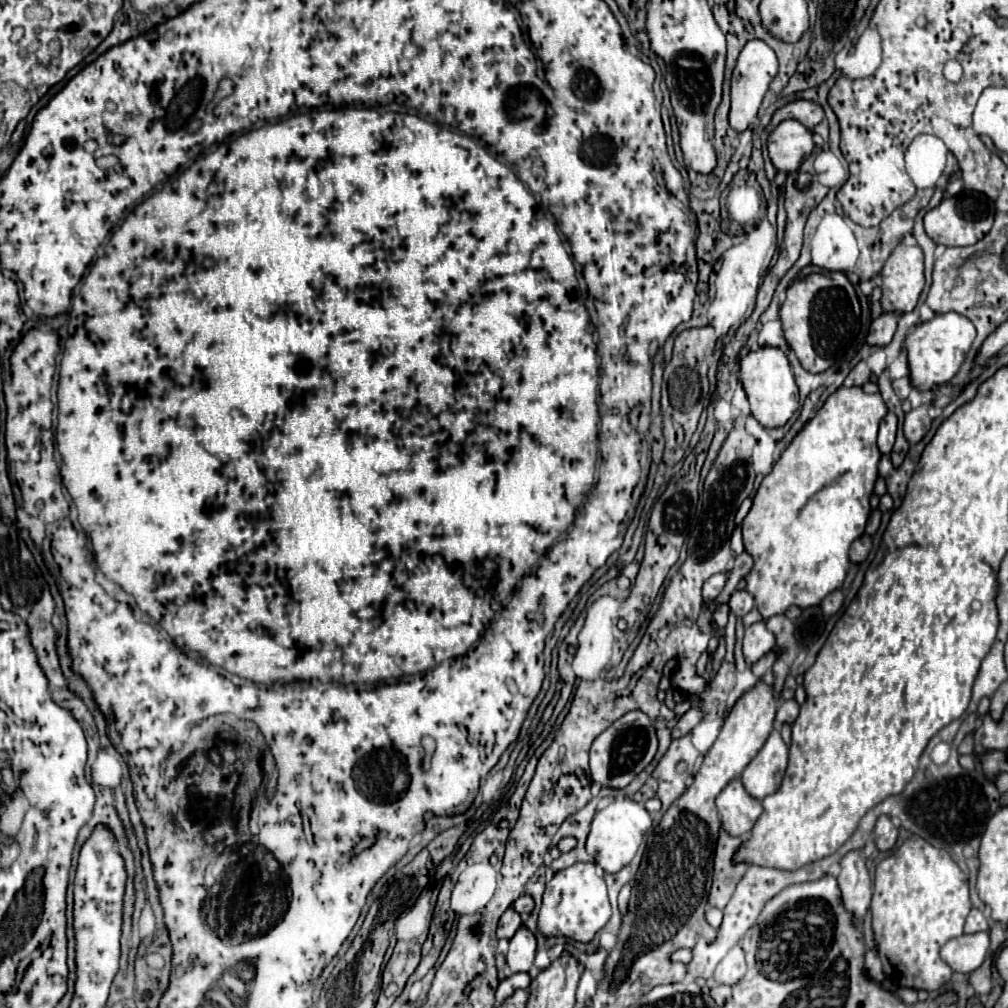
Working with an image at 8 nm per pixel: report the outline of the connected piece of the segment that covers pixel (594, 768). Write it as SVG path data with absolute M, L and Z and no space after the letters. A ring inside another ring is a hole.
M630 711L614 721L602 735L598 735L590 747L590 773L592 781L600 787L624 789L630 781L654 759L658 747L652 719L642 711Z

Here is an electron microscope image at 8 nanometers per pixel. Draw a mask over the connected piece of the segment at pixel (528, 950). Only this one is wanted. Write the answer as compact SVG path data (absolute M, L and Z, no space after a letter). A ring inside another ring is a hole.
M520 927L510 939L510 949L506 953L506 963L512 973L530 971L536 955L536 937L528 931L528 927Z

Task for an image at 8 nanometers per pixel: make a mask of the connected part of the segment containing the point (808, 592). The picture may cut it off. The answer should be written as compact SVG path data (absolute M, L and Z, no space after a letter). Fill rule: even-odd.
M838 387L814 419L792 439L790 453L782 453L774 469L762 479L752 509L742 521L742 535L744 549L754 559L754 567L746 575L746 591L754 597L764 621L792 605L802 609L820 605L828 593L844 583L852 565L848 549L864 533L870 513L868 499L874 493L880 461L876 435L884 415L886 405L880 393L868 395L860 387ZM814 443L850 443L850 469L804 503L798 503L800 493L790 489L788 507L784 507L784 461L802 461L800 455L808 455L806 447Z

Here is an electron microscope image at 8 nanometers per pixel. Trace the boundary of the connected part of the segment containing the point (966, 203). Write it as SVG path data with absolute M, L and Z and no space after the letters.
M962 191L956 197L942 199L942 203L930 209L924 217L924 227L934 243L950 245L974 245L992 227L992 201L978 191Z

